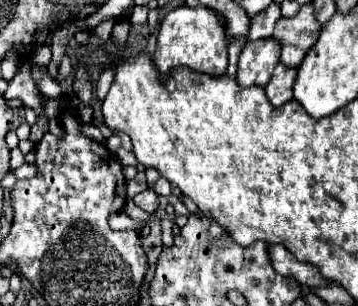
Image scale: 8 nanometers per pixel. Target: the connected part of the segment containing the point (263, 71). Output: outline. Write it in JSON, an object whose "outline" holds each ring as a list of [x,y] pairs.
{"outline":[[[274,38],[252,42],[248,40],[242,48],[236,82],[246,86],[266,86],[276,64],[280,62],[280,46],[274,44]]]}

